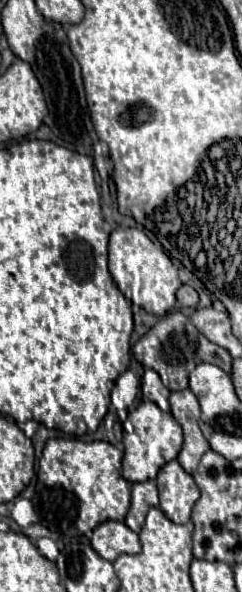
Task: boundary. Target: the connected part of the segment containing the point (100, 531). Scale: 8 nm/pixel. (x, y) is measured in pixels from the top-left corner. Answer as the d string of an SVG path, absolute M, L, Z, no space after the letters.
M107 520L95 528L91 546L109 562L113 562L119 554L137 554L141 550L139 536L125 522L117 520Z

